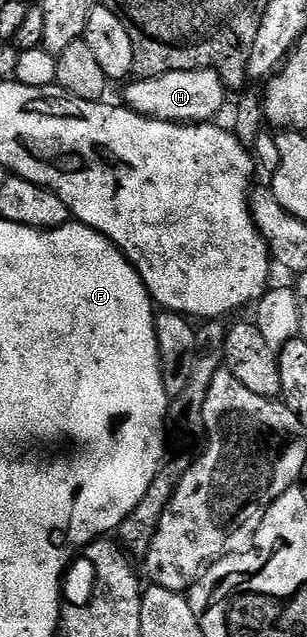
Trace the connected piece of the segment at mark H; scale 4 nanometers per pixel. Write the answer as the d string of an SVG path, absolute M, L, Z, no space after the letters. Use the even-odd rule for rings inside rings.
M171 71L156 79L137 78L135 82L127 84L123 102L147 119L167 123L210 123L224 107L226 88L217 71Z

